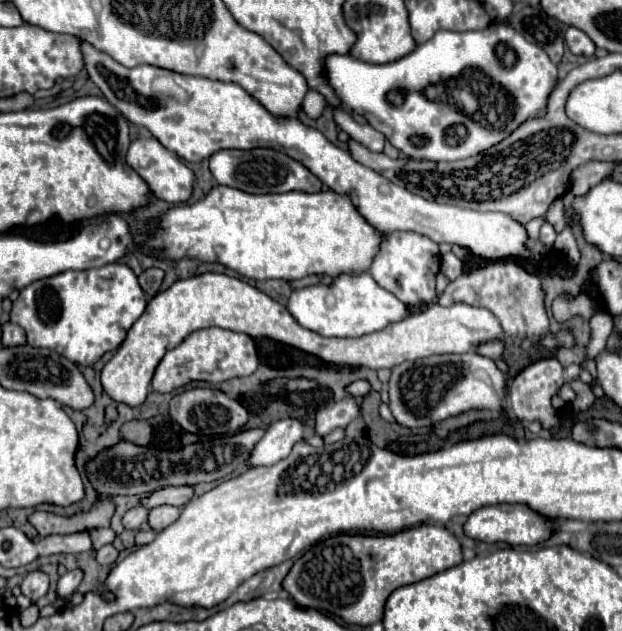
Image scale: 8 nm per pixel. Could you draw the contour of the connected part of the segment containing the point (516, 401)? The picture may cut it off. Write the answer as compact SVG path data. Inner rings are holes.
M549 357L549 359L541 359L541 361L535 361L531 363L529 367L525 367L511 383L511 389L509 389L509 401L513 405L513 411L517 415L517 419L521 421L539 421L543 429L561 429L561 419L557 415L557 411L553 409L551 405L551 397L563 387L563 367L561 363L555 359L555 357Z

